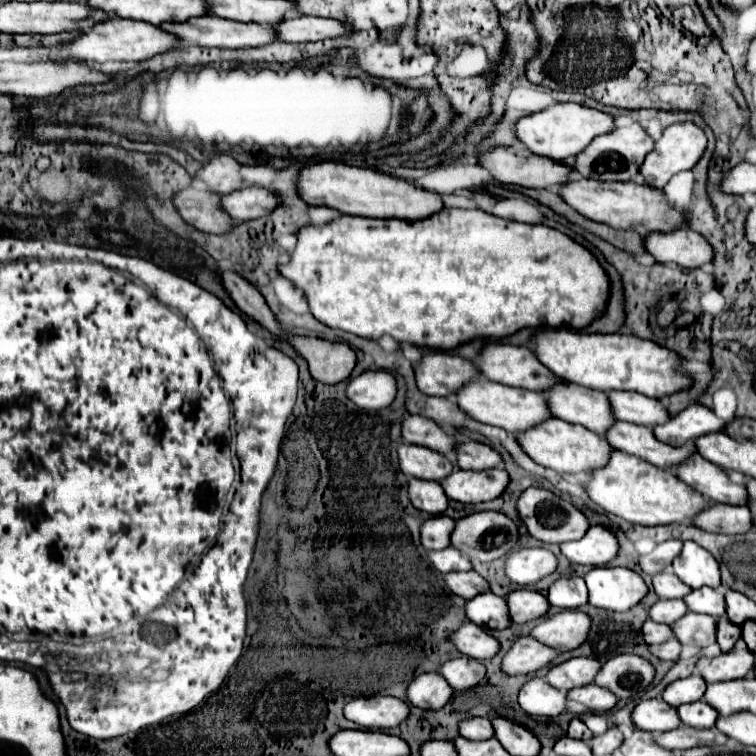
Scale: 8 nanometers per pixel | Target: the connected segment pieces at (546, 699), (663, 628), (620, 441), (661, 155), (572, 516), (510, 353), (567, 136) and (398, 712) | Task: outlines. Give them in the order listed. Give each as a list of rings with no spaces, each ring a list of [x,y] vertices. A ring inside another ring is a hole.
[[[534,677],[520,687],[520,707],[534,717],[556,717],[566,711],[566,693],[554,689],[542,677]]]
[[[644,621],[644,627],[642,627],[644,643],[648,643],[648,645],[664,643],[668,637],[672,637],[672,629],[668,625],[660,625],[660,623],[654,623],[654,621]]]
[[[616,421],[602,437],[610,443],[612,449],[644,459],[646,463],[652,463],[660,469],[670,469],[674,463],[684,461],[690,451],[696,451],[694,443],[688,443],[686,447],[678,449],[664,445],[654,437],[652,429],[626,421]]]
[[[674,123],[670,127],[664,129],[660,141],[654,143],[654,149],[646,155],[644,163],[640,165],[640,175],[644,177],[644,185],[654,187],[654,189],[664,189],[664,185],[668,183],[668,179],[680,171],[692,169],[698,159],[702,157],[706,147],[706,135],[702,129],[698,129],[692,123]]]
[[[528,487],[526,491],[522,491],[516,501],[516,509],[518,509],[518,515],[524,523],[524,527],[528,529],[528,533],[542,543],[578,541],[578,539],[582,539],[582,535],[588,529],[586,517],[572,503],[568,503],[568,501],[556,497],[554,493],[540,489],[540,487]]]
[[[488,343],[480,349],[476,369],[490,381],[510,385],[510,387],[520,387],[520,389],[530,389],[530,391],[546,391],[550,385],[558,383],[560,379],[552,375],[542,363],[536,361],[534,353],[528,347],[514,347],[506,343]]]
[[[554,103],[538,113],[520,117],[512,131],[518,141],[524,143],[526,149],[534,155],[550,157],[556,161],[568,161],[570,157],[578,155],[594,137],[612,131],[612,117],[578,103]]]
[[[358,697],[344,707],[344,717],[366,729],[388,729],[408,717],[408,705],[396,697]]]

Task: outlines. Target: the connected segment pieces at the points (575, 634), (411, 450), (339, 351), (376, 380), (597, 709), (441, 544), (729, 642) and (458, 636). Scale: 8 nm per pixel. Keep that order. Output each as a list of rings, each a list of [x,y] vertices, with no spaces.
[[[560,611],[552,617],[538,621],[530,637],[538,639],[540,643],[558,649],[558,651],[572,651],[576,649],[588,635],[590,617],[580,611]]]
[[[402,443],[398,447],[398,457],[400,457],[400,469],[408,477],[412,475],[418,479],[442,481],[454,469],[454,465],[444,455],[430,451],[428,447],[416,447],[416,445]]]
[[[290,337],[290,343],[310,365],[310,375],[320,383],[344,381],[356,363],[356,353],[344,343],[332,343],[316,337]]]
[[[366,371],[346,387],[346,397],[360,409],[384,409],[396,395],[396,381],[388,371]]]
[[[590,683],[590,685],[584,685],[584,687],[574,687],[568,691],[568,699],[570,701],[576,701],[580,705],[584,705],[586,709],[594,711],[594,713],[604,713],[604,711],[610,711],[614,705],[616,705],[616,695],[612,695],[608,689],[596,685],[596,683]]]
[[[430,517],[420,525],[420,543],[424,549],[444,549],[450,545],[450,531],[454,527],[454,519],[450,517]]]
[[[720,617],[716,623],[716,639],[722,651],[730,651],[734,643],[740,639],[740,627],[736,627],[730,619]]]
[[[462,623],[448,635],[448,641],[466,657],[472,659],[490,659],[498,653],[498,641],[482,627],[474,623]]]

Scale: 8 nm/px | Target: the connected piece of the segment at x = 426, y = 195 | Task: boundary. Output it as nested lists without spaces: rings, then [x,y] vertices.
[[[322,161],[302,167],[296,177],[296,191],[298,197],[308,205],[330,207],[340,213],[360,215],[360,217],[398,217],[412,221],[412,219],[424,219],[434,211],[442,209],[442,199],[438,193],[418,189],[408,181],[394,179],[374,169],[350,167],[334,161]]]

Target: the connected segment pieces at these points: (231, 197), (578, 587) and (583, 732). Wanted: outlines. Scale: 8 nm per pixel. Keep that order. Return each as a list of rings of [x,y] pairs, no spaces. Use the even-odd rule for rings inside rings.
[[[244,187],[220,197],[220,207],[236,223],[268,215],[278,205],[278,197],[270,189]]]
[[[562,577],[548,589],[548,603],[560,609],[578,609],[588,603],[588,591],[582,577]]]
[[[572,719],[570,725],[568,725],[568,735],[574,737],[574,739],[582,739],[582,741],[590,741],[592,739],[592,733],[590,729],[580,721],[580,719]]]

